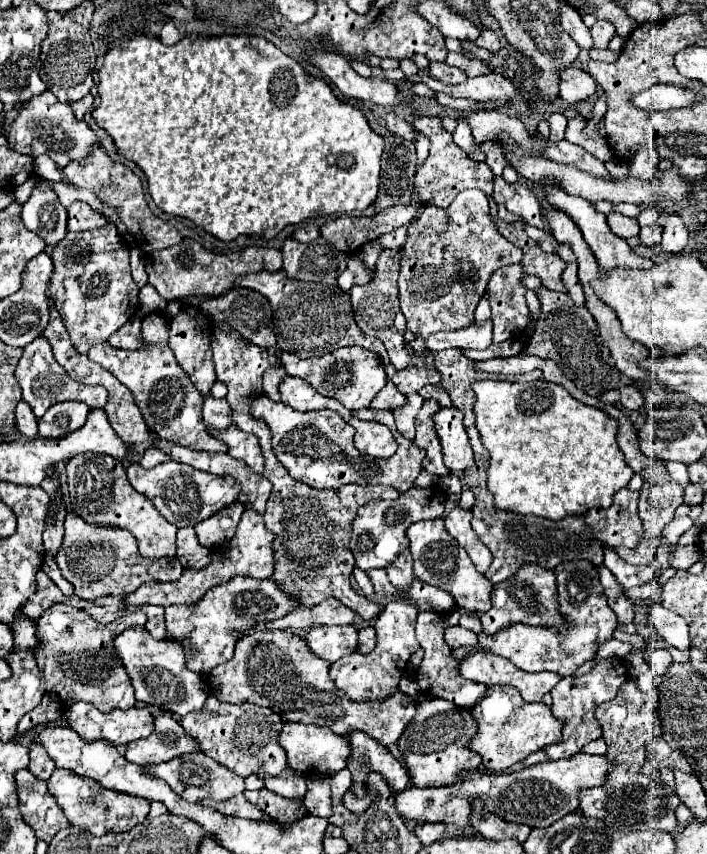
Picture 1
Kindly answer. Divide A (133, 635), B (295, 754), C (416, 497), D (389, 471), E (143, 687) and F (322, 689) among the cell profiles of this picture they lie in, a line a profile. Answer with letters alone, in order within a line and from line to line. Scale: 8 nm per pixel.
A E
B
C
D
F

